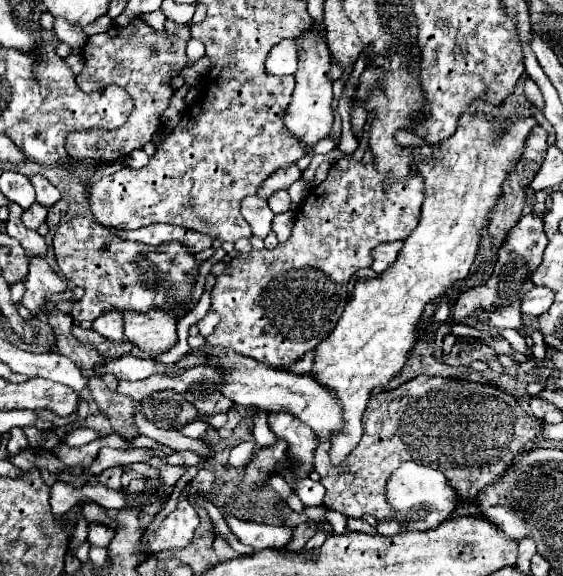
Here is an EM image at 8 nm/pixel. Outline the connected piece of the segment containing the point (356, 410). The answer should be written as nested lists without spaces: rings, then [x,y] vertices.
[[[466,114],[462,116],[456,134],[448,140],[438,144],[414,146],[414,158],[420,160],[418,170],[422,170],[426,178],[426,198],[422,204],[420,222],[404,240],[404,248],[390,270],[378,274],[376,278],[356,282],[356,288],[342,312],[338,328],[334,328],[332,334],[316,346],[318,356],[312,368],[312,376],[318,378],[320,384],[332,388],[338,394],[346,420],[342,432],[338,432],[338,436],[332,440],[330,460],[334,464],[340,464],[350,454],[350,450],[356,448],[362,436],[362,414],[366,410],[366,402],[372,390],[384,388],[402,370],[408,352],[414,348],[418,340],[416,324],[422,316],[424,306],[432,298],[440,296],[446,288],[450,288],[454,280],[466,278],[470,274],[470,268],[476,260],[476,254],[484,238],[490,212],[502,198],[502,184],[506,182],[514,164],[522,158],[526,136],[534,126],[534,118],[526,118],[520,114],[510,116],[508,120],[498,120],[494,114]]]

